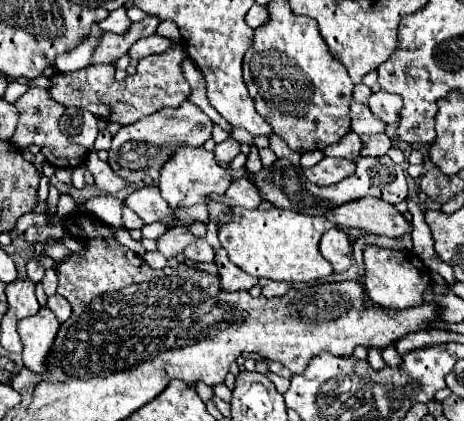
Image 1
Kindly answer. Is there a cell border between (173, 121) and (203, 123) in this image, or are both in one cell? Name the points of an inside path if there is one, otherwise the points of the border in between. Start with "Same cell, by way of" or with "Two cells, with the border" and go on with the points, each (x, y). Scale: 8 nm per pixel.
Same cell, by way of (191, 124)

